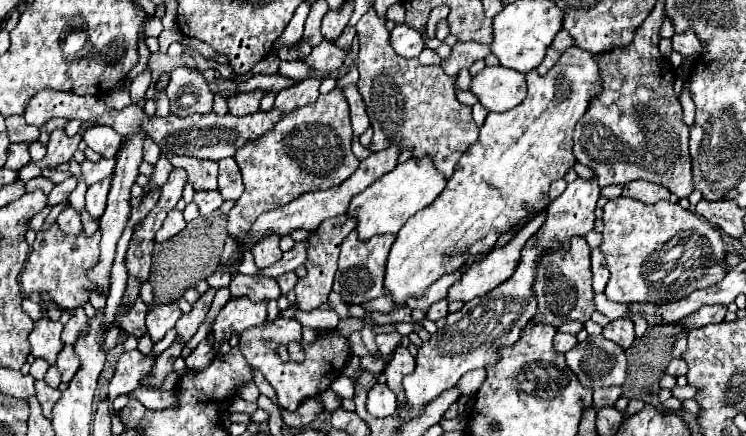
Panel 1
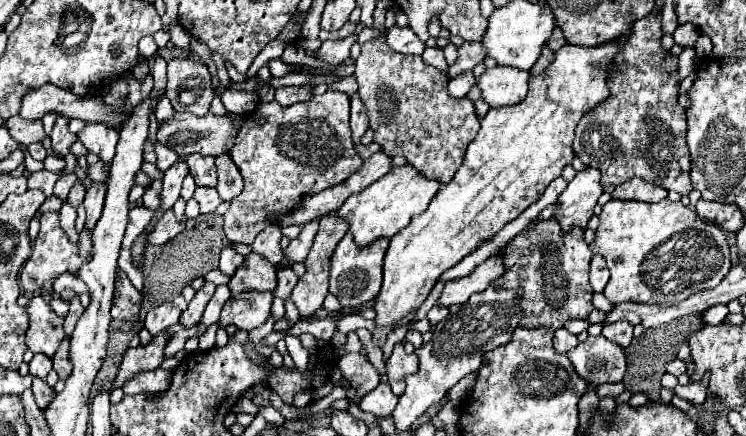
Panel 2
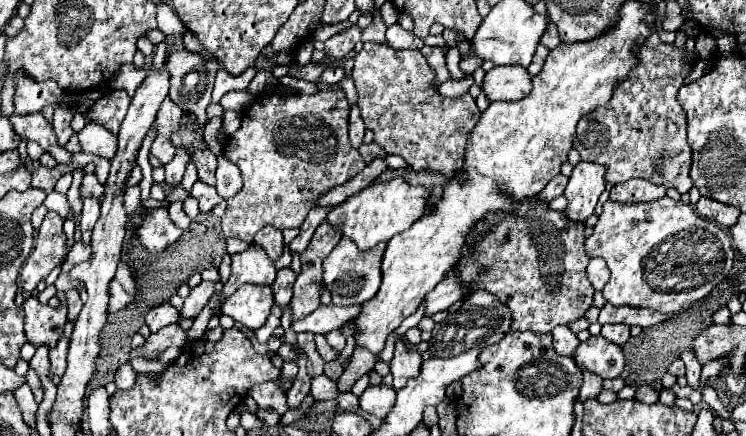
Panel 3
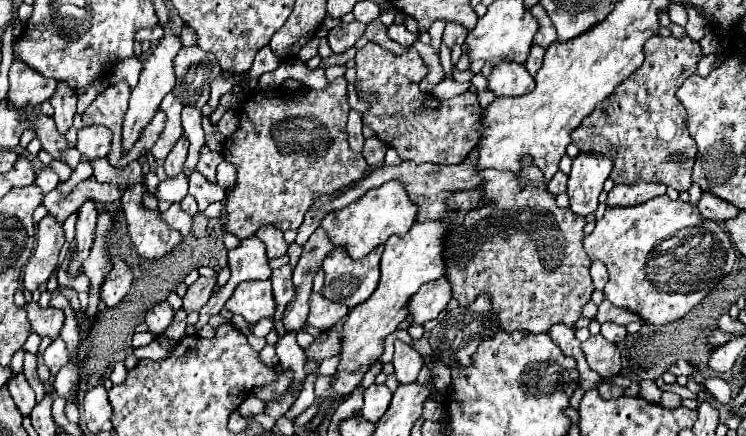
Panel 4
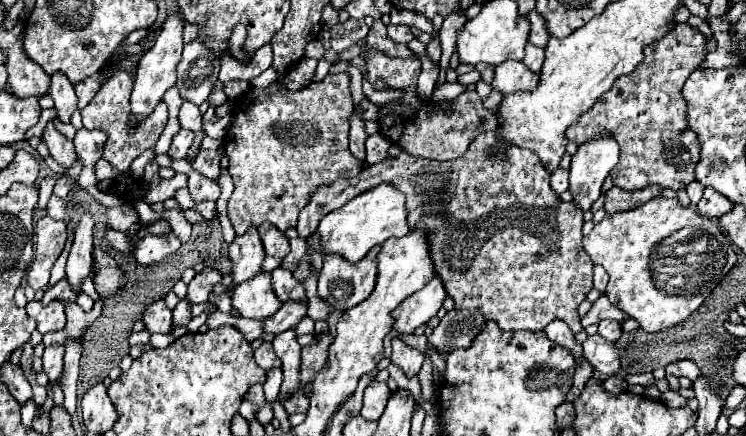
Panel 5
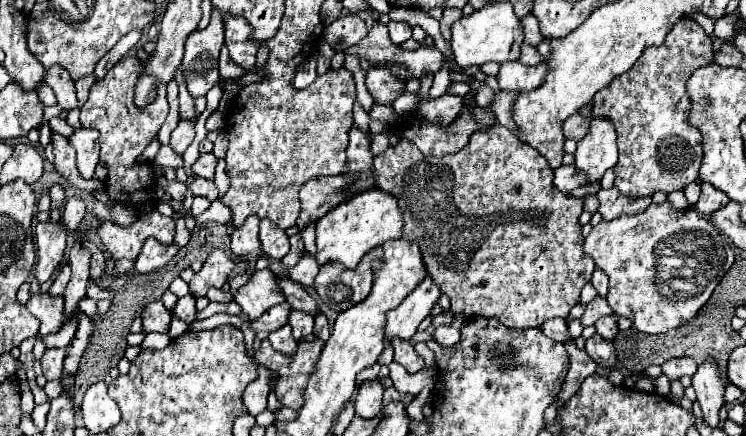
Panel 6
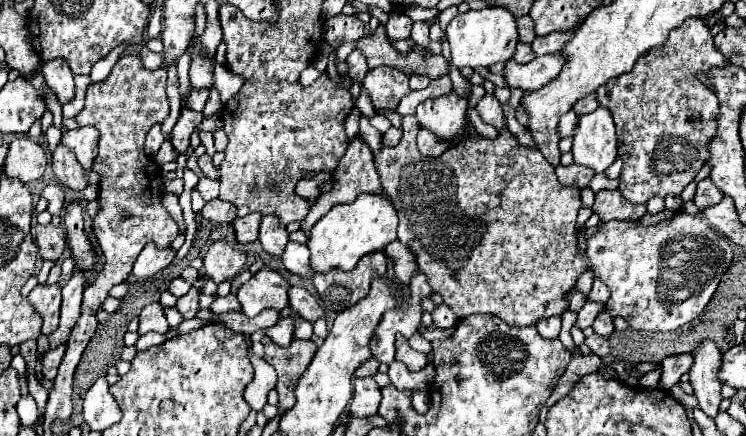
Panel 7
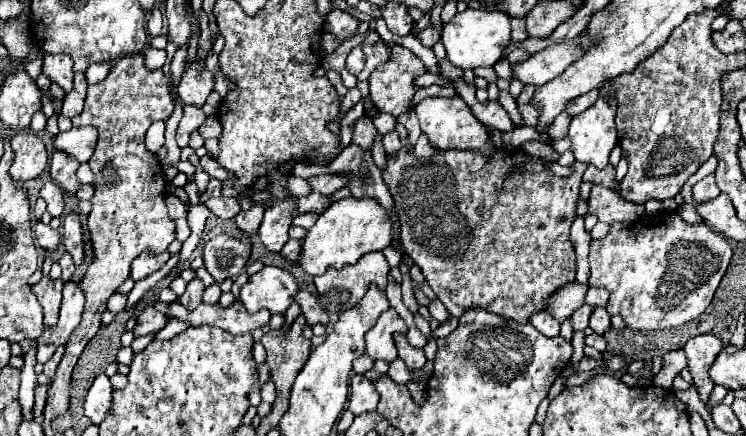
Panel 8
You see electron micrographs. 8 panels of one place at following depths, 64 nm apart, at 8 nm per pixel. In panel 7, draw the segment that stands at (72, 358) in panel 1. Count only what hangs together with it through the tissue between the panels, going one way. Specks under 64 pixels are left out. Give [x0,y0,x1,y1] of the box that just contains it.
[42,346,66,380]

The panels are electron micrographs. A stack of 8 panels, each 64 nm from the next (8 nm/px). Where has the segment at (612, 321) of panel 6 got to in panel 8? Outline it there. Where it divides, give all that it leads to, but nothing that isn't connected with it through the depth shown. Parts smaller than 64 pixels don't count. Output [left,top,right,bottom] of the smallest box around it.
[590,308,610,334]

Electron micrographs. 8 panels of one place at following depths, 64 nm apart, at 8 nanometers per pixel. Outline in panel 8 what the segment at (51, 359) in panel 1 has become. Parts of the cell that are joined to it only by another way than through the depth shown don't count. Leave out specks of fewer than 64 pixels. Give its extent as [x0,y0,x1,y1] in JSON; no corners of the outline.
[32,276,64,326]

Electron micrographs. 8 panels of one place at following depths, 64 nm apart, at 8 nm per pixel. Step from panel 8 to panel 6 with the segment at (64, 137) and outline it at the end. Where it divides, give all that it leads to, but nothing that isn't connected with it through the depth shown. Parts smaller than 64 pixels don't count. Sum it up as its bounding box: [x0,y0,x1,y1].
[68,128,100,178]

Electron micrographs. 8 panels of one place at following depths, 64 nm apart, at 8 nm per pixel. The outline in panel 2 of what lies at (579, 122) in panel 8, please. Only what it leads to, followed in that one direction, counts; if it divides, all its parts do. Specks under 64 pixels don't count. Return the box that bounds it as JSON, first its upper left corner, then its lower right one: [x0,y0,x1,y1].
[554,166,604,232]

